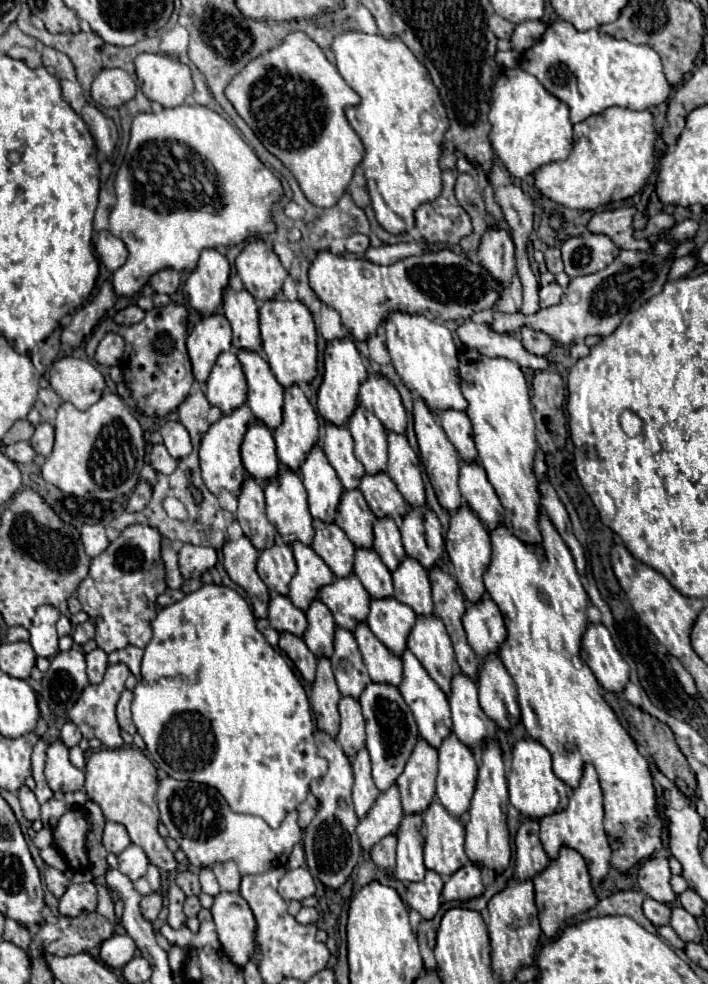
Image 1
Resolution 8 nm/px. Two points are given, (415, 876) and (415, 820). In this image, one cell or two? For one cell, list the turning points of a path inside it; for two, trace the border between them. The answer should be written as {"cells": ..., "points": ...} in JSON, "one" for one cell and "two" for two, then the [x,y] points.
{"cells":"one","points":[[419,877]]}

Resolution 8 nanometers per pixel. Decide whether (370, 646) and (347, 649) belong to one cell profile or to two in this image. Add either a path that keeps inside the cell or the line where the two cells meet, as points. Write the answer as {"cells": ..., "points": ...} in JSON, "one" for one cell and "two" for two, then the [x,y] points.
{"cells":"two","points":[[353,633],[355,635],[356,643],[359,645],[360,655],[362,655],[363,657],[363,662],[367,667],[372,683]]}

